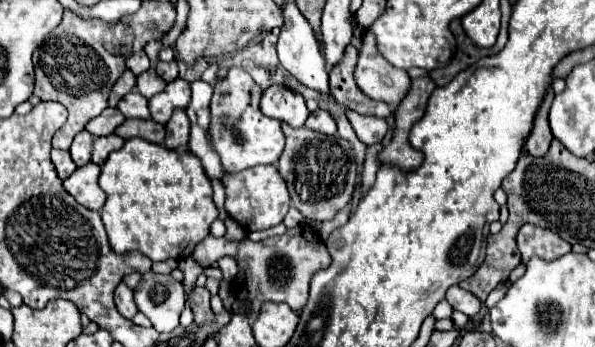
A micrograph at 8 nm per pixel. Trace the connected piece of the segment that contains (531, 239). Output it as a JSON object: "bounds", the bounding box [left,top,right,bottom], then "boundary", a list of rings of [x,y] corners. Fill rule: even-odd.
{"bounds":[516,225,570,263],"boundary":[[[524,225],[516,237],[516,243],[522,253],[522,263],[528,263],[534,255],[552,261],[570,251],[570,243],[566,243],[560,235],[536,225]]]}

